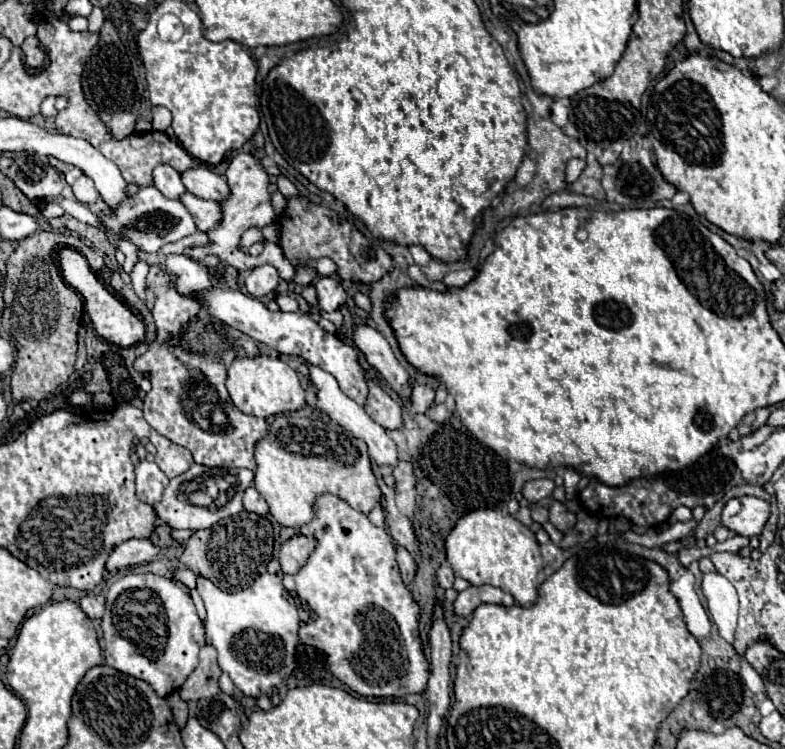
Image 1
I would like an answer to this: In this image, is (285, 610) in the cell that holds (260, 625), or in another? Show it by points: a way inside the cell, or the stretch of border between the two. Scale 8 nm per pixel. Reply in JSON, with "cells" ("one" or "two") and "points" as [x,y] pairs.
{"cells":"one","points":[[272,615]]}

